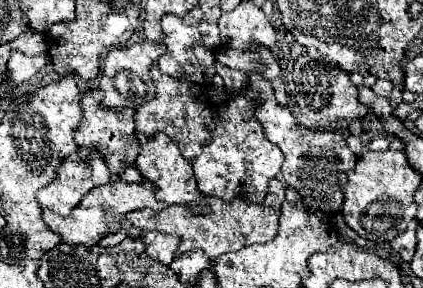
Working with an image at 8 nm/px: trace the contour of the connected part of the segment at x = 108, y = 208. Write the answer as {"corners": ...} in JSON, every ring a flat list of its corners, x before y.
{"corners":[[143,180,137,184,129,184,129,182,109,182,105,186,97,186,91,192,85,194,85,198,73,208,71,216,59,216,51,210,43,210,43,222,57,234,61,234,63,242,67,244,85,244,85,246,95,246,103,236,113,234,121,228,119,220,137,208,151,208,151,210,163,210,163,202,159,202,155,198,155,186,153,183]]}

